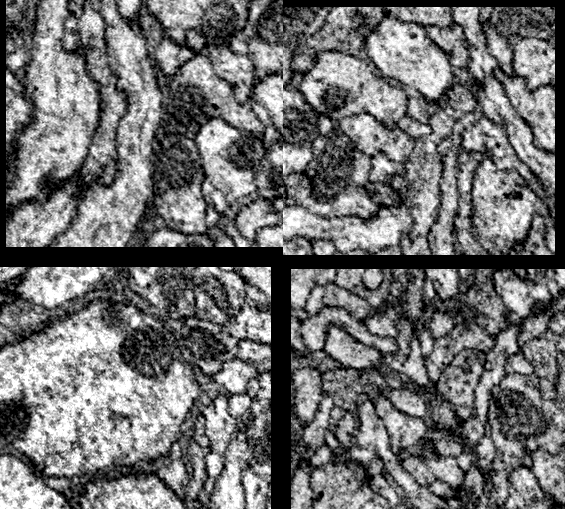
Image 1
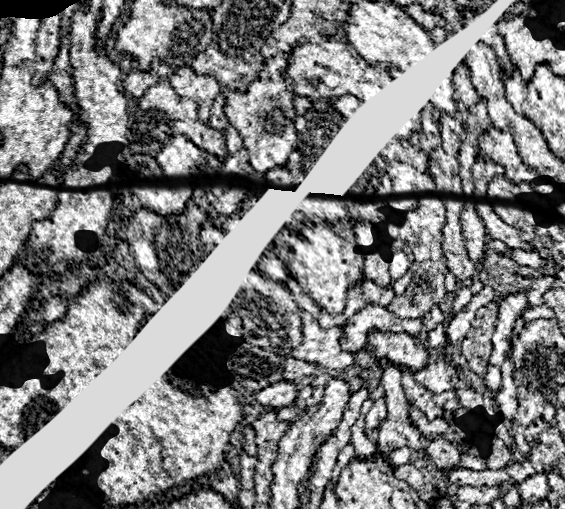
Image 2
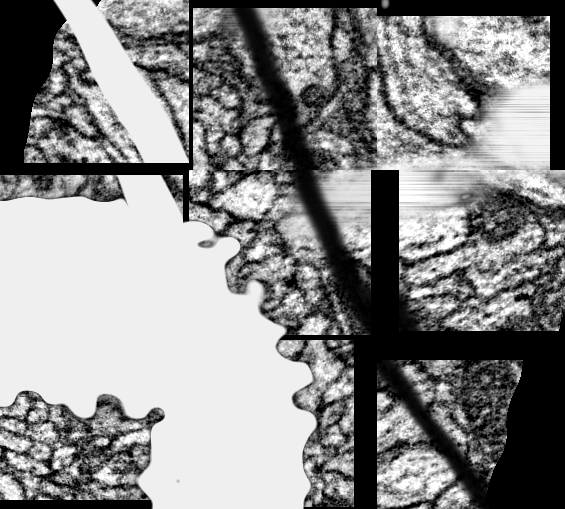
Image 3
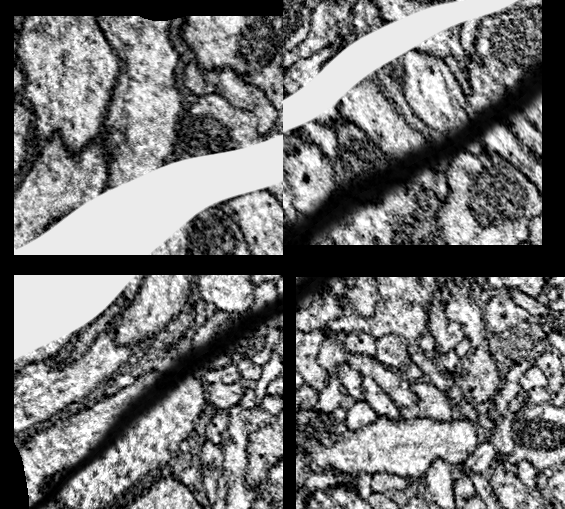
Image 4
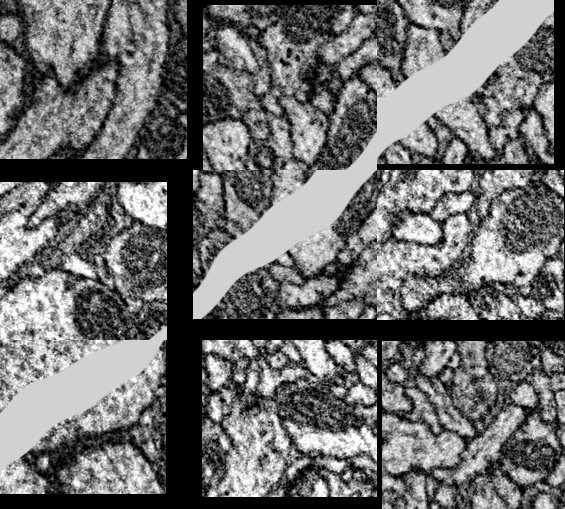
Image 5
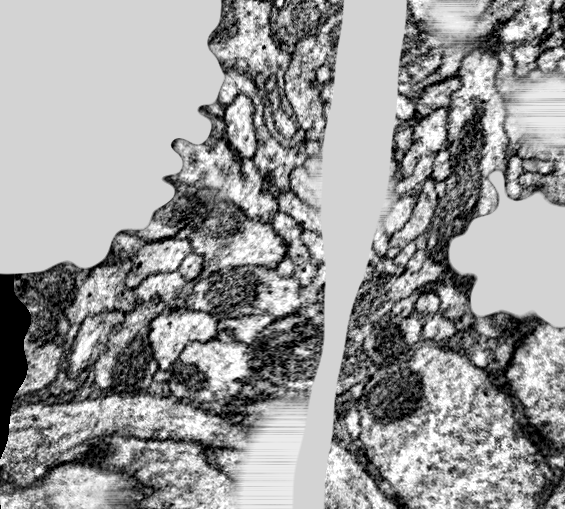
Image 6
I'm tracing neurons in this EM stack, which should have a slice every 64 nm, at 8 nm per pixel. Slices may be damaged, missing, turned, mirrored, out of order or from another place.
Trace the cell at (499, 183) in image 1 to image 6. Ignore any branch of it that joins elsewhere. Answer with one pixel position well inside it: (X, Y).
(225, 26)

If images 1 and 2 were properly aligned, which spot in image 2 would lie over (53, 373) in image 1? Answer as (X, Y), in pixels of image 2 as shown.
(79, 363)

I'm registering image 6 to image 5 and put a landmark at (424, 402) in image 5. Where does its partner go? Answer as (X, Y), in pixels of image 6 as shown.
(426, 104)

